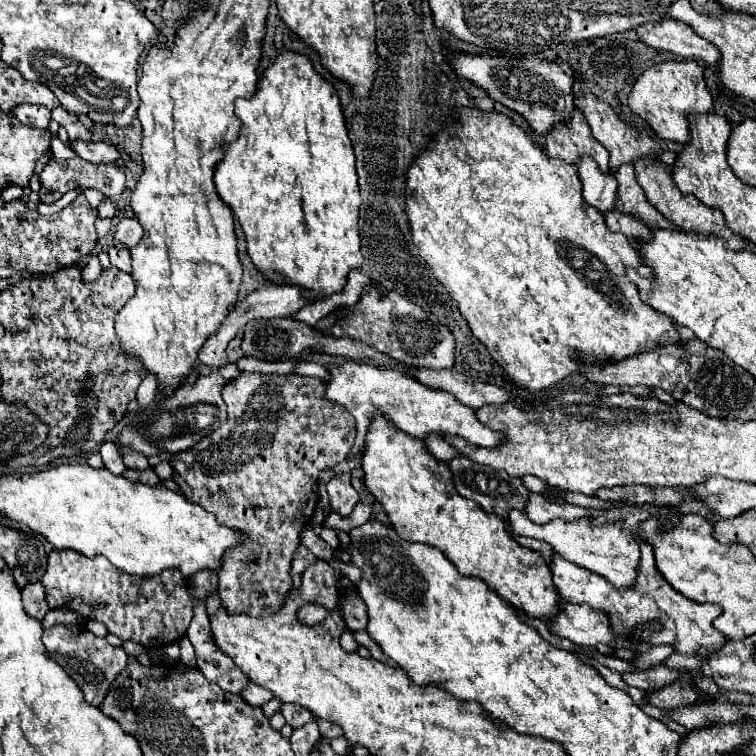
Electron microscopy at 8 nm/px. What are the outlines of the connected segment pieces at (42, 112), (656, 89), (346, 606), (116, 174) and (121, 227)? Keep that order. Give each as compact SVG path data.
M38 104L16 106L10 114L14 118L22 120L24 124L30 124L30 126L36 126L36 128L48 128L48 124L50 124L50 110L44 108L44 106L38 106Z
M680 60L680 62L662 62L650 66L638 76L628 94L628 108L646 120L650 128L664 140L684 144L688 142L688 114L702 114L712 110L712 96L706 88L702 68L696 60Z
M350 592L342 598L342 616L344 622L350 630L366 630L368 624L368 614L366 614L366 604L356 592Z
M52 158L40 174L40 200L44 204L52 204L70 190L86 190L86 188L94 188L107 197L114 197L124 191L124 182L126 182L124 172L114 164L92 164L82 158L70 158L70 160Z
M122 218L118 224L116 224L116 232L114 232L114 238L118 238L120 242L124 242L128 248L134 248L138 244L138 240L142 238L144 230L140 226L138 220L128 220L128 218Z

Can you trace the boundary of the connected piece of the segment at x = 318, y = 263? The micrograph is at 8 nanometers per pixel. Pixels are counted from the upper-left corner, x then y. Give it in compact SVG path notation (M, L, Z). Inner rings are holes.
M282 52L276 62L264 72L262 80L258 82L258 90L250 100L238 100L236 102L236 116L242 120L242 130L236 142L226 146L226 154L222 162L216 166L214 172L214 184L216 190L226 206L230 206L234 218L240 222L240 228L246 236L246 248L248 256L252 258L254 266L274 284L292 284L292 286L302 286L306 298L326 298L336 292L342 292L346 284L346 276L350 270L360 268L364 262L362 250L360 250L360 233L358 227L360 211L360 191L358 185L358 176L354 168L354 150L352 142L348 138L344 118L342 118L342 108L336 90L312 68L312 62L308 56L296 54L296 52Z

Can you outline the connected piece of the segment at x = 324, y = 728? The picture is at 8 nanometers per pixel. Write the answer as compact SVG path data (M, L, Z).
M318 720L318 726L320 726L320 734L322 734L322 738L328 738L328 740L332 740L332 738L338 738L338 736L342 736L342 730L340 730L336 724L332 724L332 722Z

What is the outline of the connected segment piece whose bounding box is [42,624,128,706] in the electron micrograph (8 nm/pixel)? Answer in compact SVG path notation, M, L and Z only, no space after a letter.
M56 624L42 634L42 642L48 654L64 668L64 672L80 686L86 696L86 702L92 706L100 706L106 692L110 690L116 676L126 668L128 654L124 648L114 648L106 642L106 638L94 636L82 624Z

